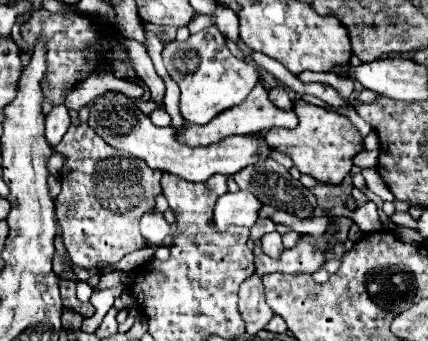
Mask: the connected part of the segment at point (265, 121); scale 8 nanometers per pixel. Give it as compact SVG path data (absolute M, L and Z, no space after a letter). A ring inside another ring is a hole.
M256 84L250 92L250 96L226 110L226 112L220 112L214 120L210 120L206 126L194 126L194 124L186 124L184 120L184 126L176 130L176 136L178 140L182 140L182 144L190 144L190 146L206 146L206 144L214 144L214 142L220 142L222 138L226 136L234 136L234 134L252 134L252 132L268 132L270 128L276 128L276 126L284 126L284 128L294 128L298 124L298 118L296 114L290 110L290 112L284 112L280 110L278 106L274 106L270 100L268 100L268 92L262 84Z

